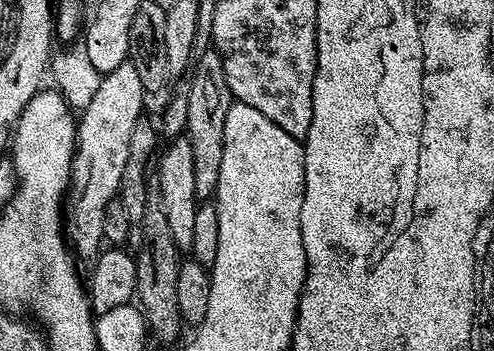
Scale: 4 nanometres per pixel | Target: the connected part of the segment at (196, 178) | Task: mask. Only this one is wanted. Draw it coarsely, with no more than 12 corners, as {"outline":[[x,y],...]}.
{"outline":[[218,52],[199,54],[185,138],[196,197],[214,197],[233,97]]}

